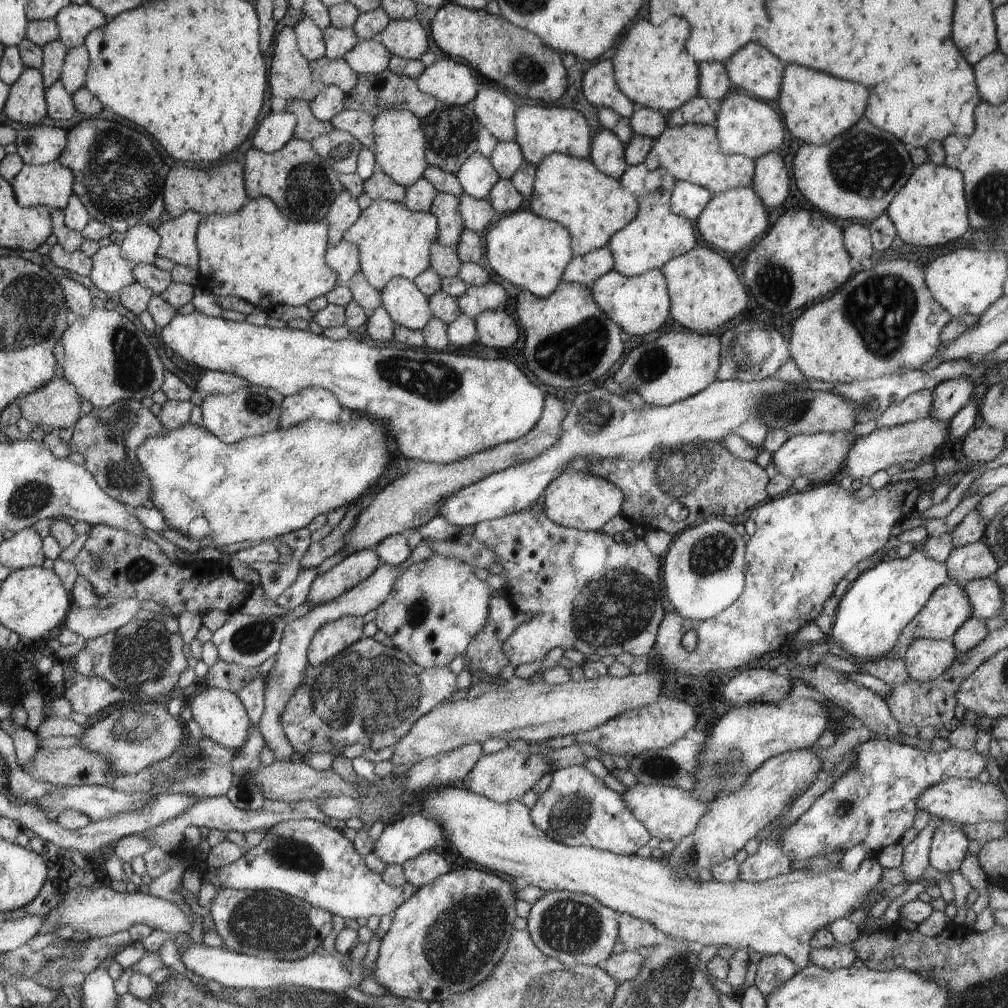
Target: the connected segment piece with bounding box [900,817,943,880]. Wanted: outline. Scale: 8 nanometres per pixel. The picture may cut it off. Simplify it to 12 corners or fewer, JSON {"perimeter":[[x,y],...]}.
{"perimeter":[[932,817],[903,848],[906,880],[929,866],[931,840],[942,822]]}

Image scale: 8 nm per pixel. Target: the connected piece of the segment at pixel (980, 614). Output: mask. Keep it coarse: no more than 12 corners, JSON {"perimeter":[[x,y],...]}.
{"perimeter":[[994,578],[968,581],[963,591],[972,617],[986,620],[1001,611]]}

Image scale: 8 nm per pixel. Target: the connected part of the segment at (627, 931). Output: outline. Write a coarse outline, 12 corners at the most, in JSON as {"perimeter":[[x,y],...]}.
{"perimeter":[[624,913],[620,942],[628,951],[664,938],[649,922]]}

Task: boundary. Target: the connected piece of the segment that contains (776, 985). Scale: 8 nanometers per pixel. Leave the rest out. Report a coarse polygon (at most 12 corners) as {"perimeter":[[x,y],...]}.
{"perimeter":[[764,955],[754,986],[766,998],[797,972],[788,957]]}

